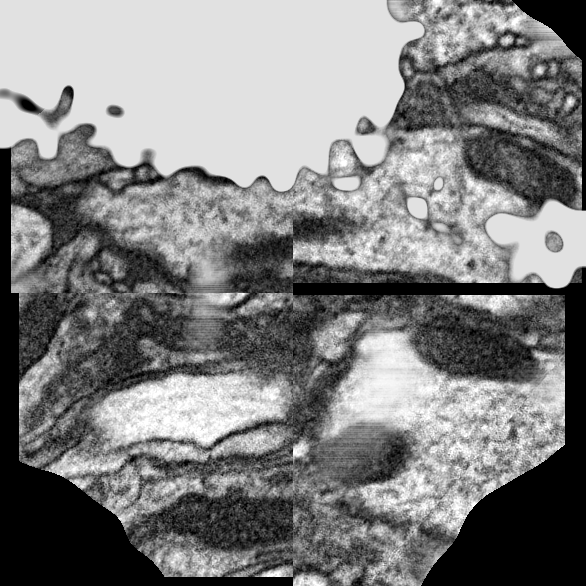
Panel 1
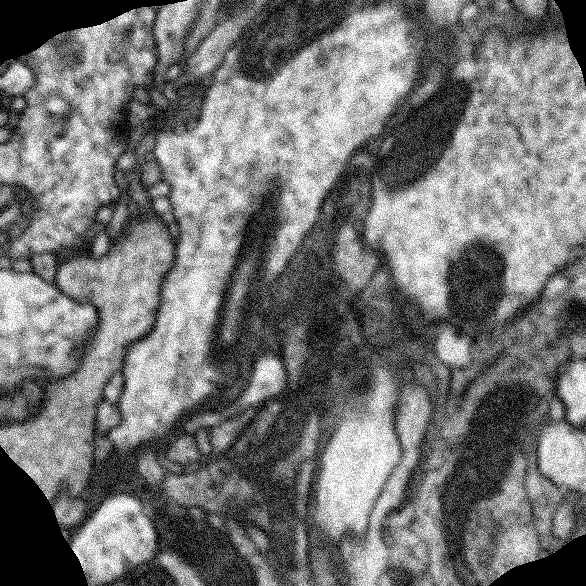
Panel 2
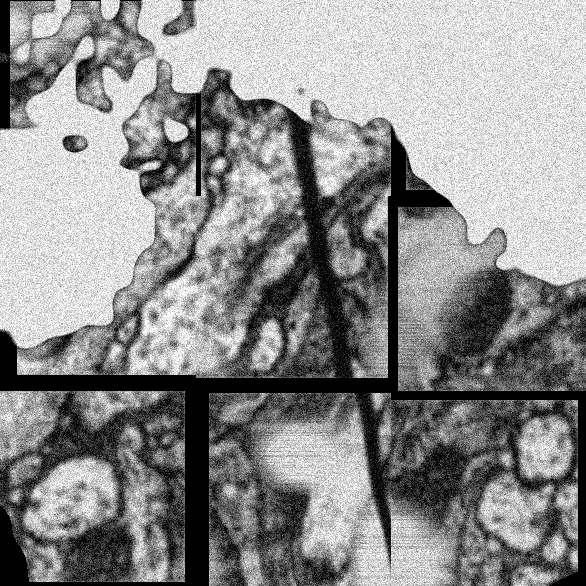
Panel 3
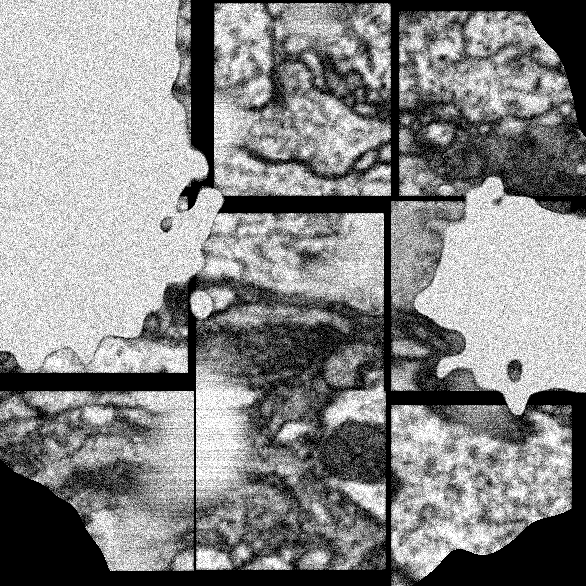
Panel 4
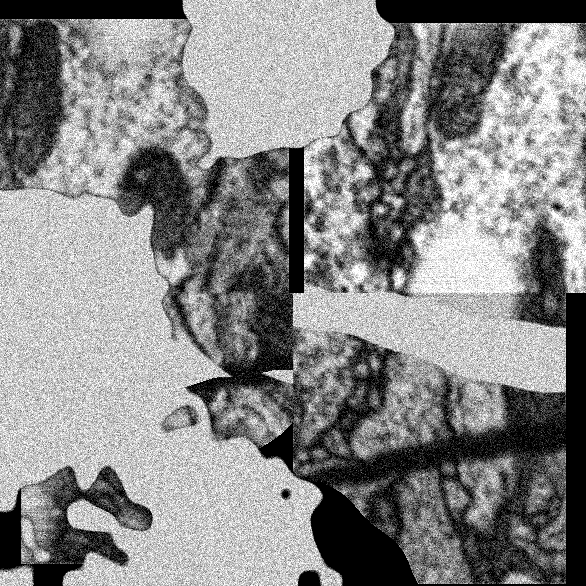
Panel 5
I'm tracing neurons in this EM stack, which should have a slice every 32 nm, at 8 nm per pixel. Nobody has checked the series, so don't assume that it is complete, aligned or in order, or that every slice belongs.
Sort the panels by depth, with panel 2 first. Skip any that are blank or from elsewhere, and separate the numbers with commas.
2, 5, 1, 3, 4

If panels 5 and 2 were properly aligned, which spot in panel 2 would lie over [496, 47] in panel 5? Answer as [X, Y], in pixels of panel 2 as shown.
[331, 18]

